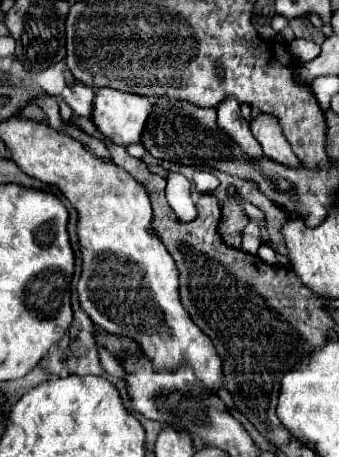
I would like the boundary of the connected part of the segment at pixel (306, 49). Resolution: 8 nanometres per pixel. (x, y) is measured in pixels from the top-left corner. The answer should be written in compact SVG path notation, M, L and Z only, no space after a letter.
M295 40L289 44L289 50L299 64L315 59L321 52L321 48L311 40Z

